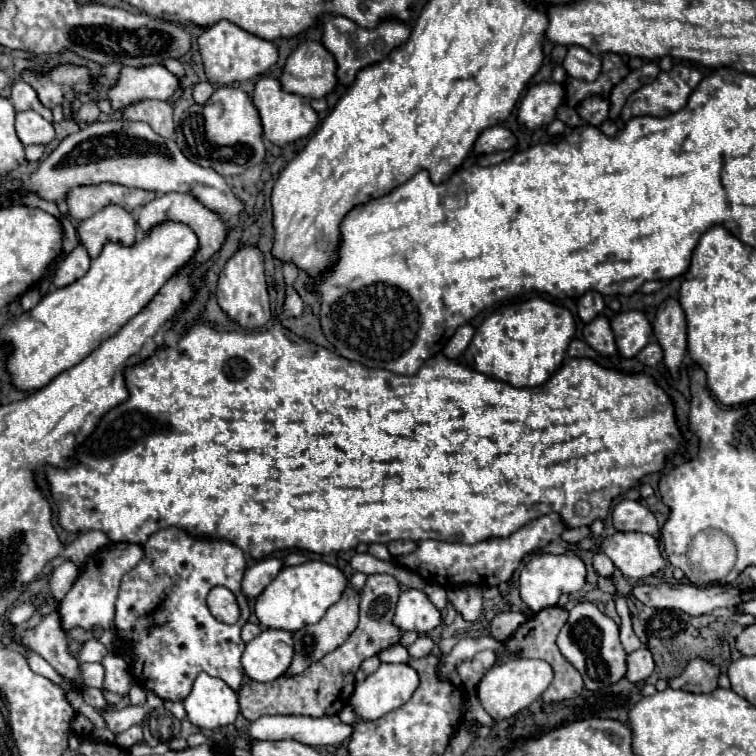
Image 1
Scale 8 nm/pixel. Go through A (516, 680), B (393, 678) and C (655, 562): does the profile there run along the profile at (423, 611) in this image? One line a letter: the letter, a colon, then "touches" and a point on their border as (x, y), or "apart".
A: apart
B: apart
C: apart

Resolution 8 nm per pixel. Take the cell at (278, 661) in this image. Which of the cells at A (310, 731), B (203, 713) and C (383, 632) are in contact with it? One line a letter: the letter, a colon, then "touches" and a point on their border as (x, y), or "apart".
A: apart
B: apart
C: touches (265, 681)

